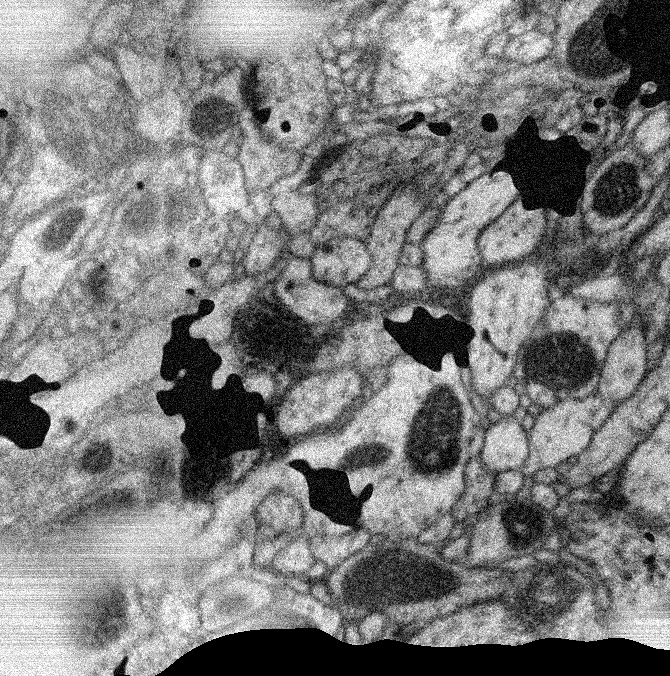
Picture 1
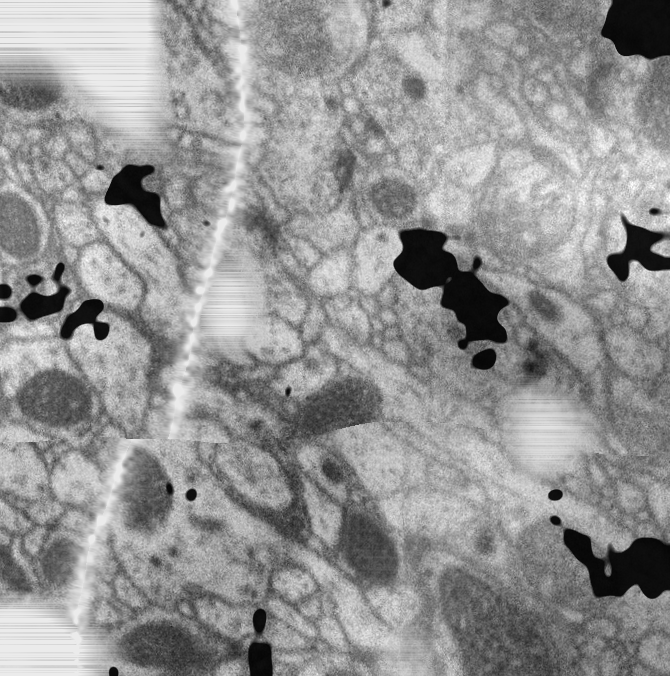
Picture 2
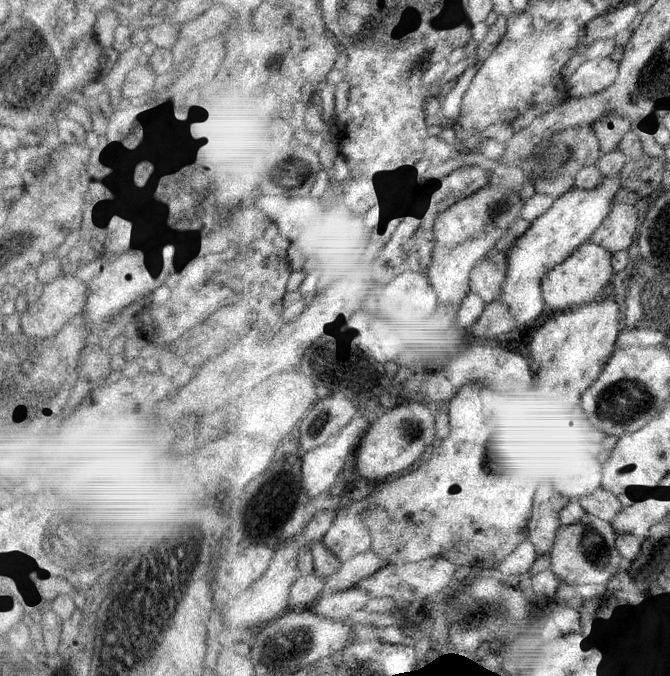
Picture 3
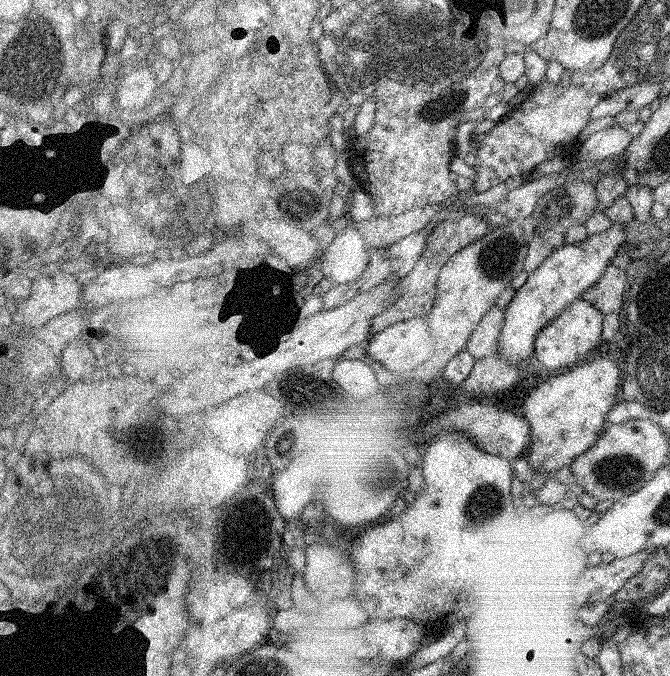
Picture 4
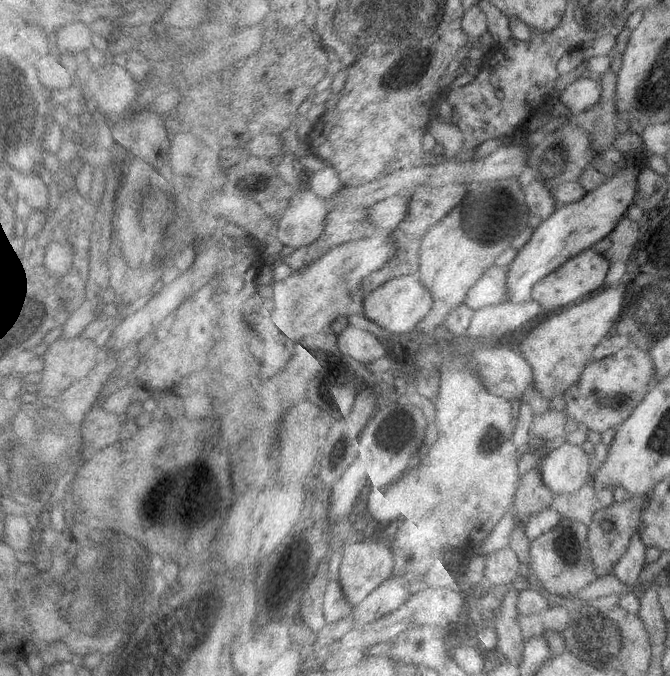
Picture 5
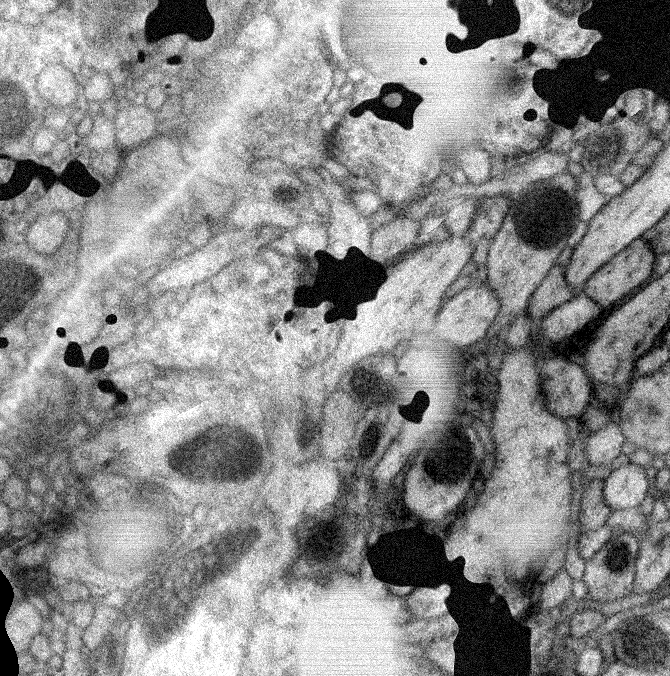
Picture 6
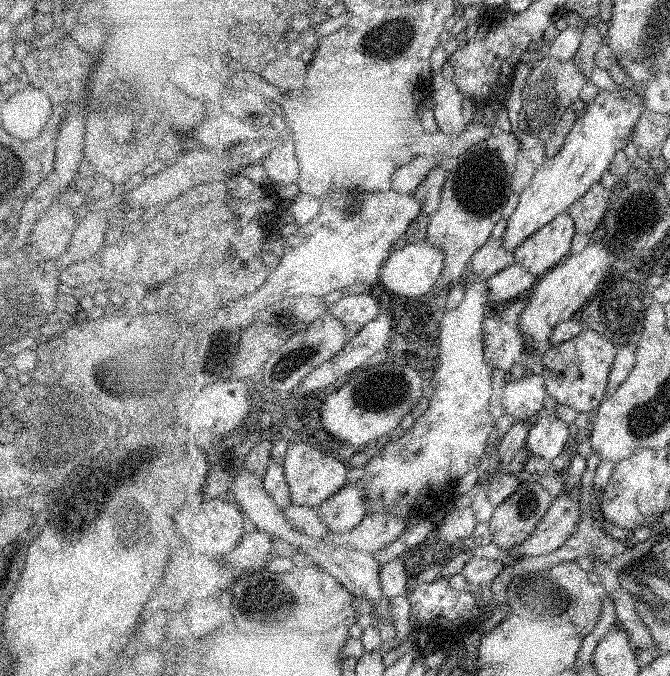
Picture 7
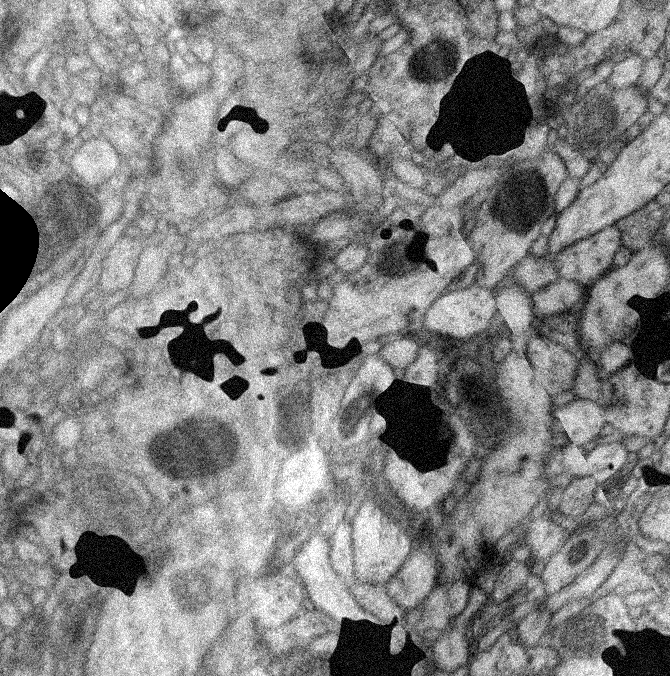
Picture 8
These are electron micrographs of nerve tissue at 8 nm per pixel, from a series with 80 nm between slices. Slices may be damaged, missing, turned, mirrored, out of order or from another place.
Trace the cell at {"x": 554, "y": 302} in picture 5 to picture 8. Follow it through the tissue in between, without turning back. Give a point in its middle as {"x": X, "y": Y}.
{"x": 592, "y": 257}

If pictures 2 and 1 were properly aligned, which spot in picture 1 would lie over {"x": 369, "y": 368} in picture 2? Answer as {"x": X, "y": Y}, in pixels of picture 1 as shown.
{"x": 246, "y": 288}

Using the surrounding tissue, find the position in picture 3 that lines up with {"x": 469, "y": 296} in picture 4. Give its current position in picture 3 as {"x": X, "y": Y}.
{"x": 469, "y": 243}

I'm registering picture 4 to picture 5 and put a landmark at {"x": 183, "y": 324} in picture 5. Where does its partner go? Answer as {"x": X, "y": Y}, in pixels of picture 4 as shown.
{"x": 176, "y": 300}

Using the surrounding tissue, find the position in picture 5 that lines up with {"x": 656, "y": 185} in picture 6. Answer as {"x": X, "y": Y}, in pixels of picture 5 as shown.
{"x": 611, "y": 191}

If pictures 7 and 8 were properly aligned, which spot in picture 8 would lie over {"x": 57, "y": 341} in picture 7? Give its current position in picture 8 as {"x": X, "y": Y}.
{"x": 102, "y": 409}

